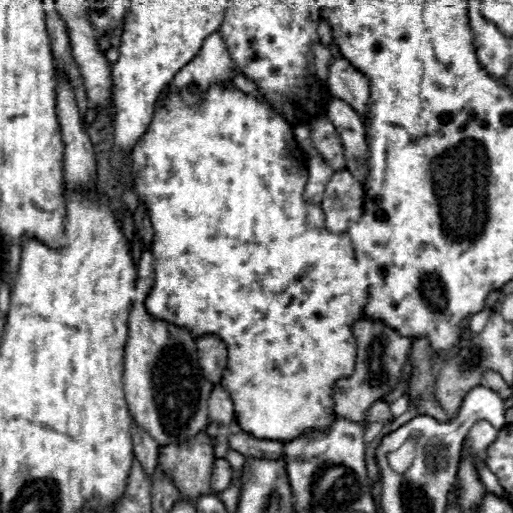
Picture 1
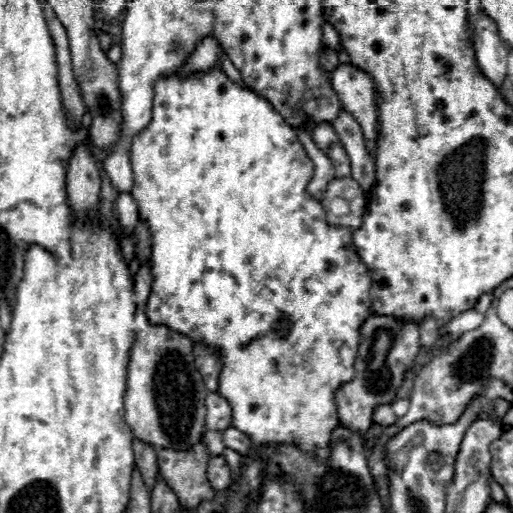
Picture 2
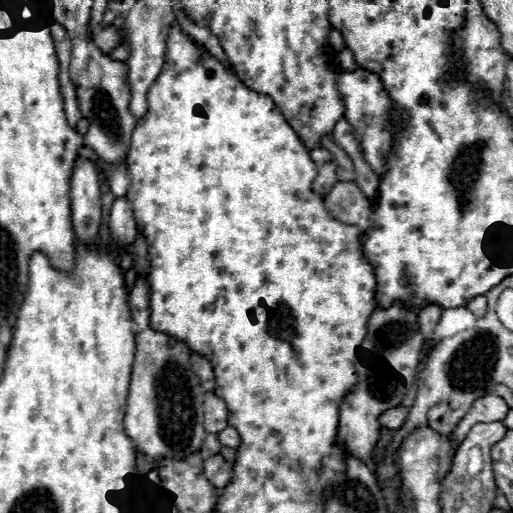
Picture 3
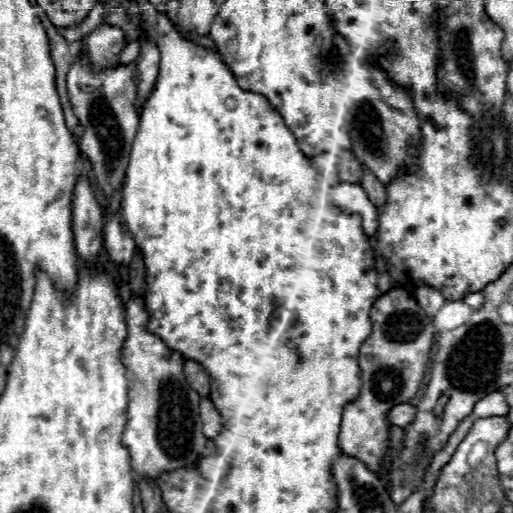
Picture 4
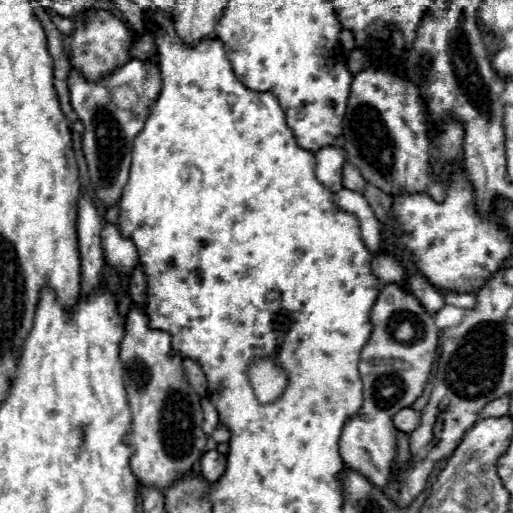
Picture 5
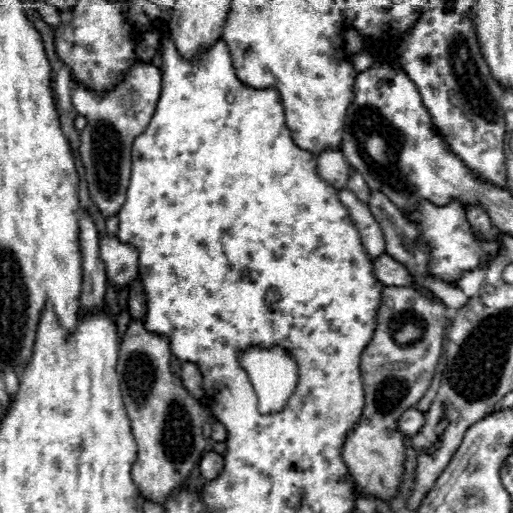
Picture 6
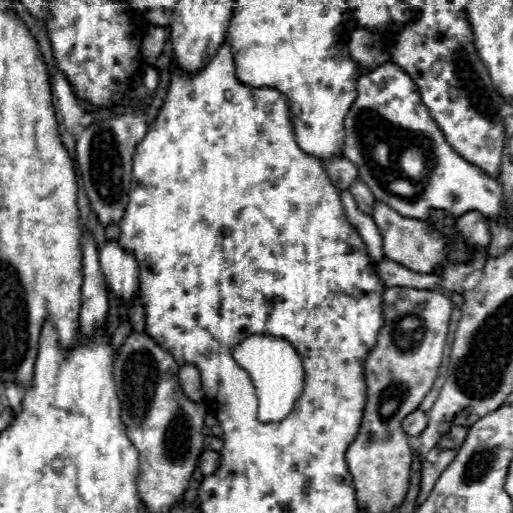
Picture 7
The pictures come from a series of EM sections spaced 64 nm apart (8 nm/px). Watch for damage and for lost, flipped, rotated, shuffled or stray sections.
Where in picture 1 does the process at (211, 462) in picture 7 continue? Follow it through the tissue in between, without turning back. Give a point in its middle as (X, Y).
(221, 479)

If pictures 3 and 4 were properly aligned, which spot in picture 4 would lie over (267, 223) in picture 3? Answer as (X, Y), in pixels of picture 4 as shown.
(266, 227)

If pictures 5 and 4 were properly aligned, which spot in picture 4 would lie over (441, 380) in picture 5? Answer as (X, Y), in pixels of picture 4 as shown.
(442, 376)

